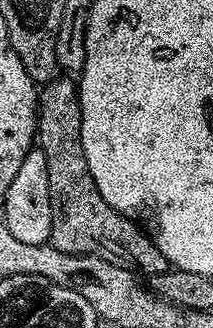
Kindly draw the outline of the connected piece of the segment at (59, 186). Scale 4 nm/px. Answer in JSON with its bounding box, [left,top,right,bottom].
[35,74,170,278]

